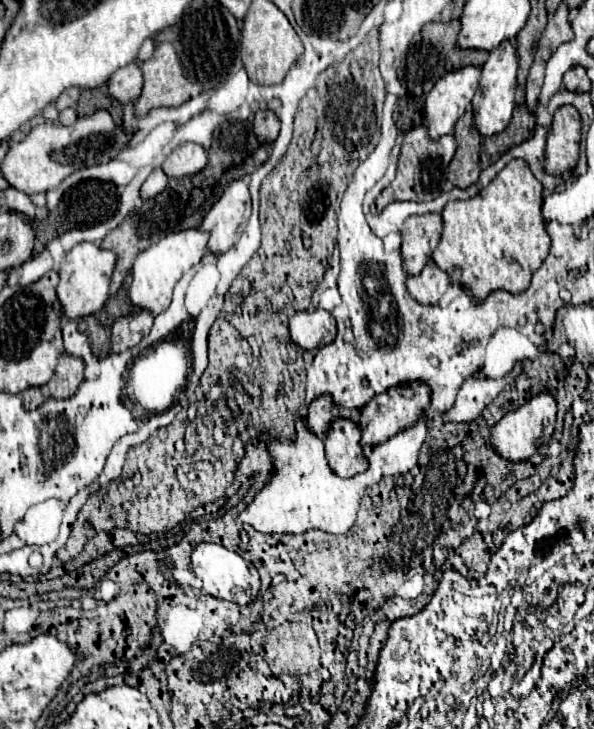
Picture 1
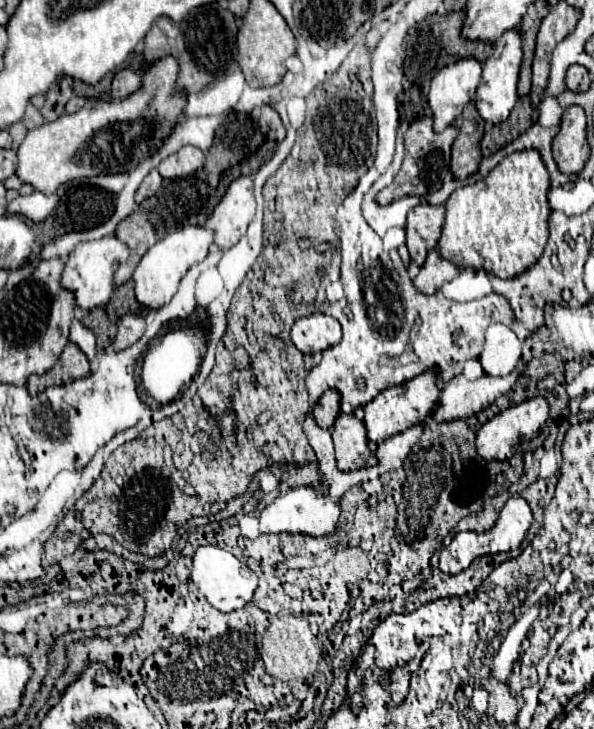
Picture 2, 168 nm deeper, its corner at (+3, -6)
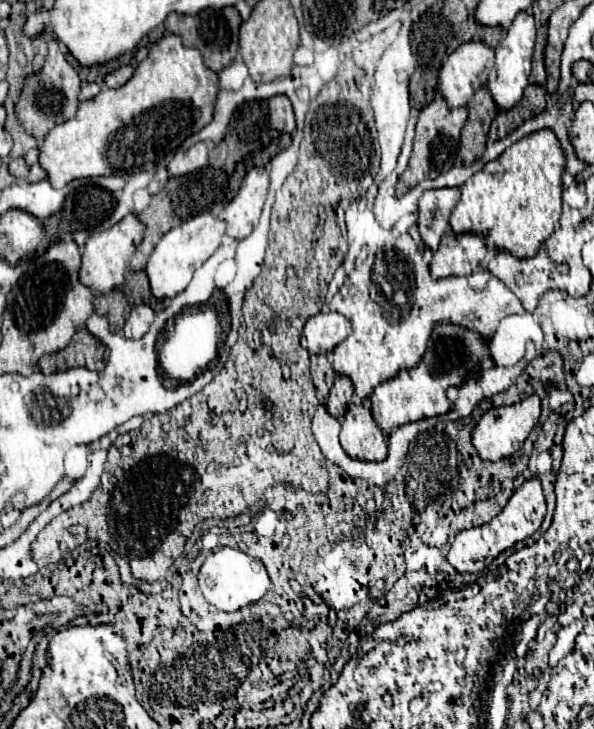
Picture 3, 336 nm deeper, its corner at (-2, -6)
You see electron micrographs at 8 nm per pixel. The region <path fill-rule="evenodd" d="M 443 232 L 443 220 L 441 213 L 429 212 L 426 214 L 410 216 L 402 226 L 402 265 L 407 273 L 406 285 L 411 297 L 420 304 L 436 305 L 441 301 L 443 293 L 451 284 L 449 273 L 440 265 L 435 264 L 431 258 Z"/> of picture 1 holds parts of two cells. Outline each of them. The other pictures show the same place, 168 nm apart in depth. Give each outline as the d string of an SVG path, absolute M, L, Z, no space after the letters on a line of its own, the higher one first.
M441 213L410 216L402 226L402 265L407 275L417 276L430 261L443 232Z
M431 258L417 276L407 275L406 285L411 297L420 304L436 305L451 284L449 273Z

